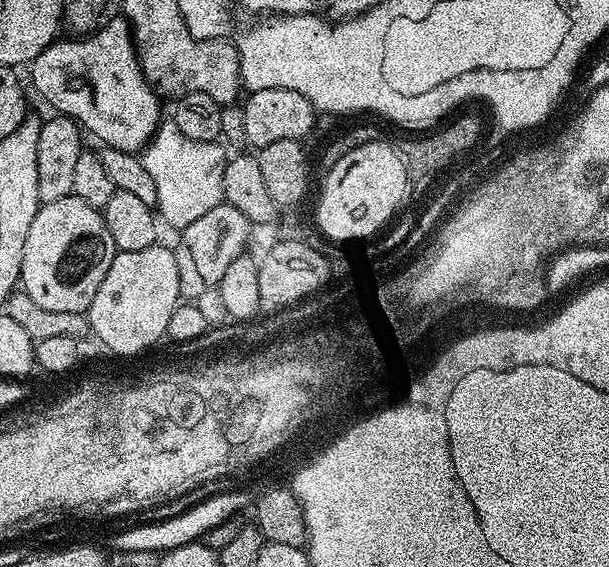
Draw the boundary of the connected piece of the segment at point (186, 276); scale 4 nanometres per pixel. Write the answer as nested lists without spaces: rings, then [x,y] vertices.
[[[228,202],[217,203],[204,217],[196,217],[188,226],[181,228],[178,244],[172,250],[176,257],[176,270],[180,273],[180,293],[186,301],[197,301],[200,293],[218,286],[228,265],[247,250],[252,224],[240,209]]]

